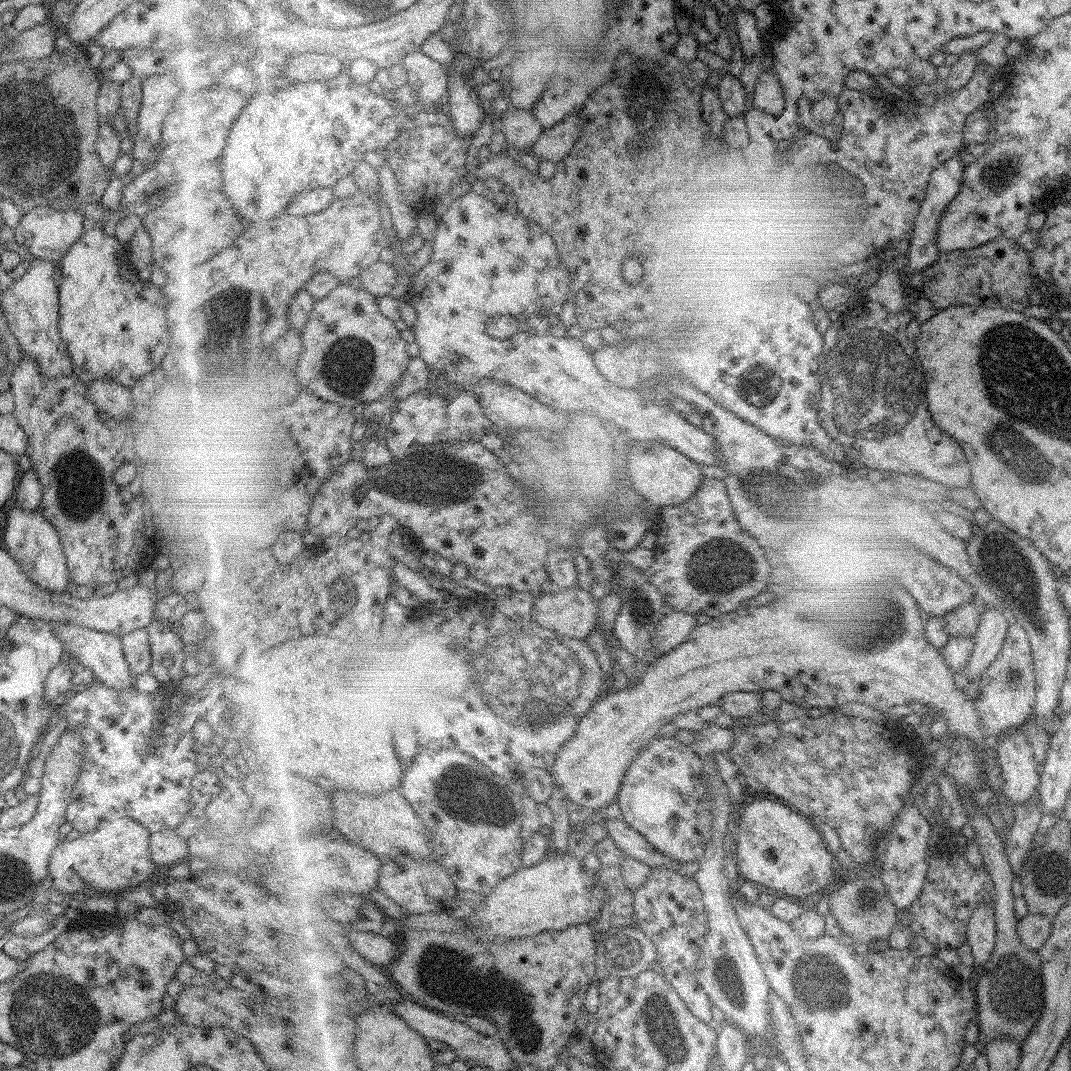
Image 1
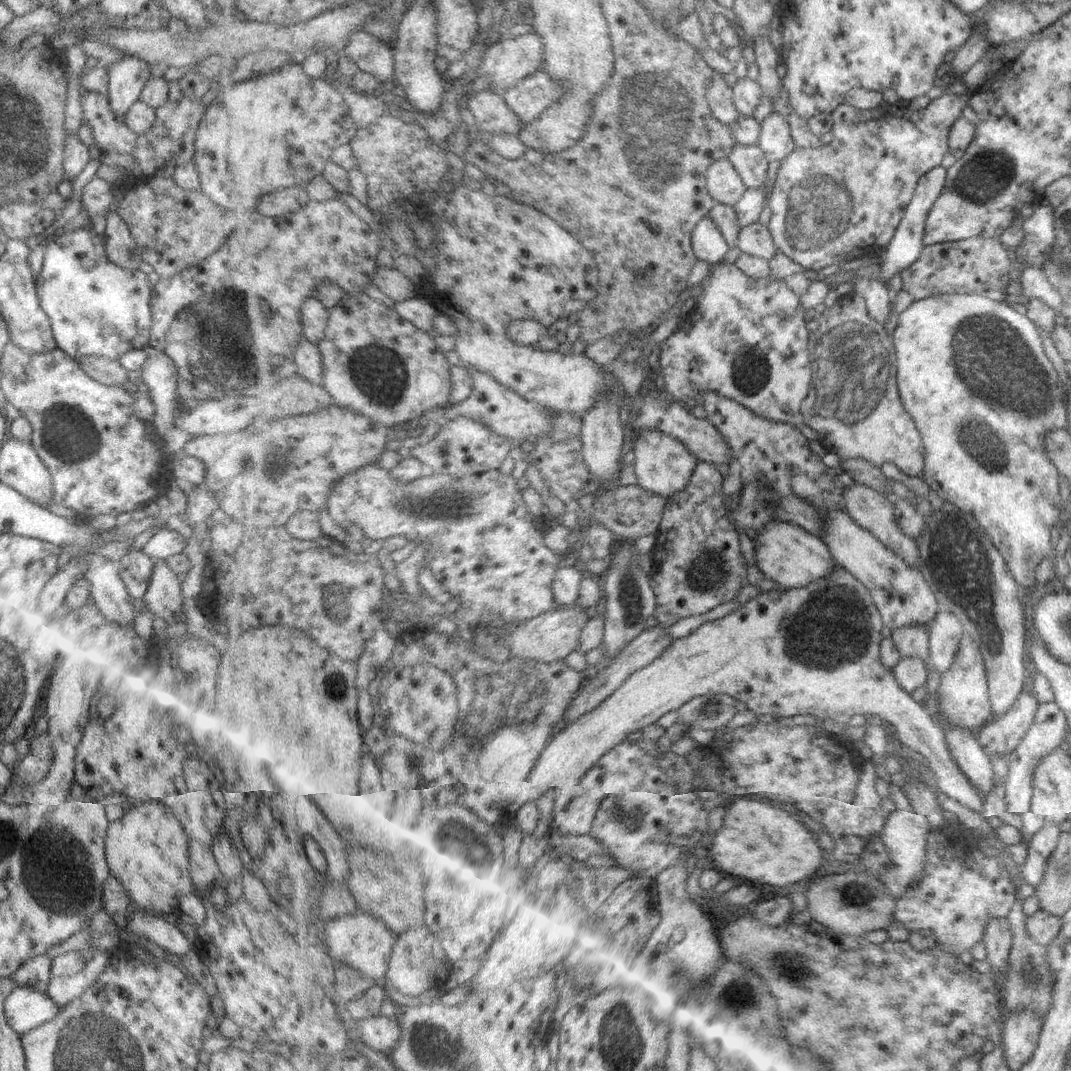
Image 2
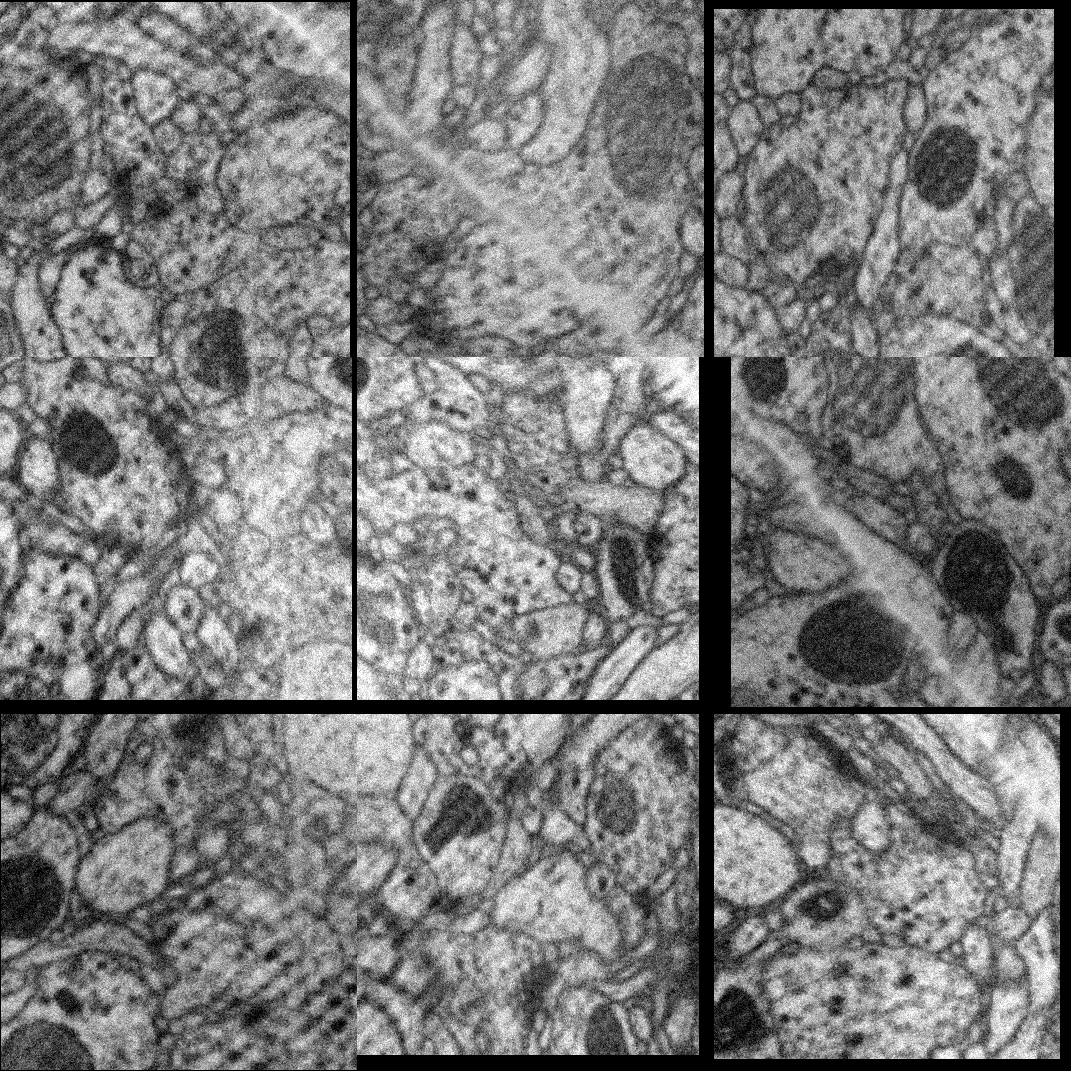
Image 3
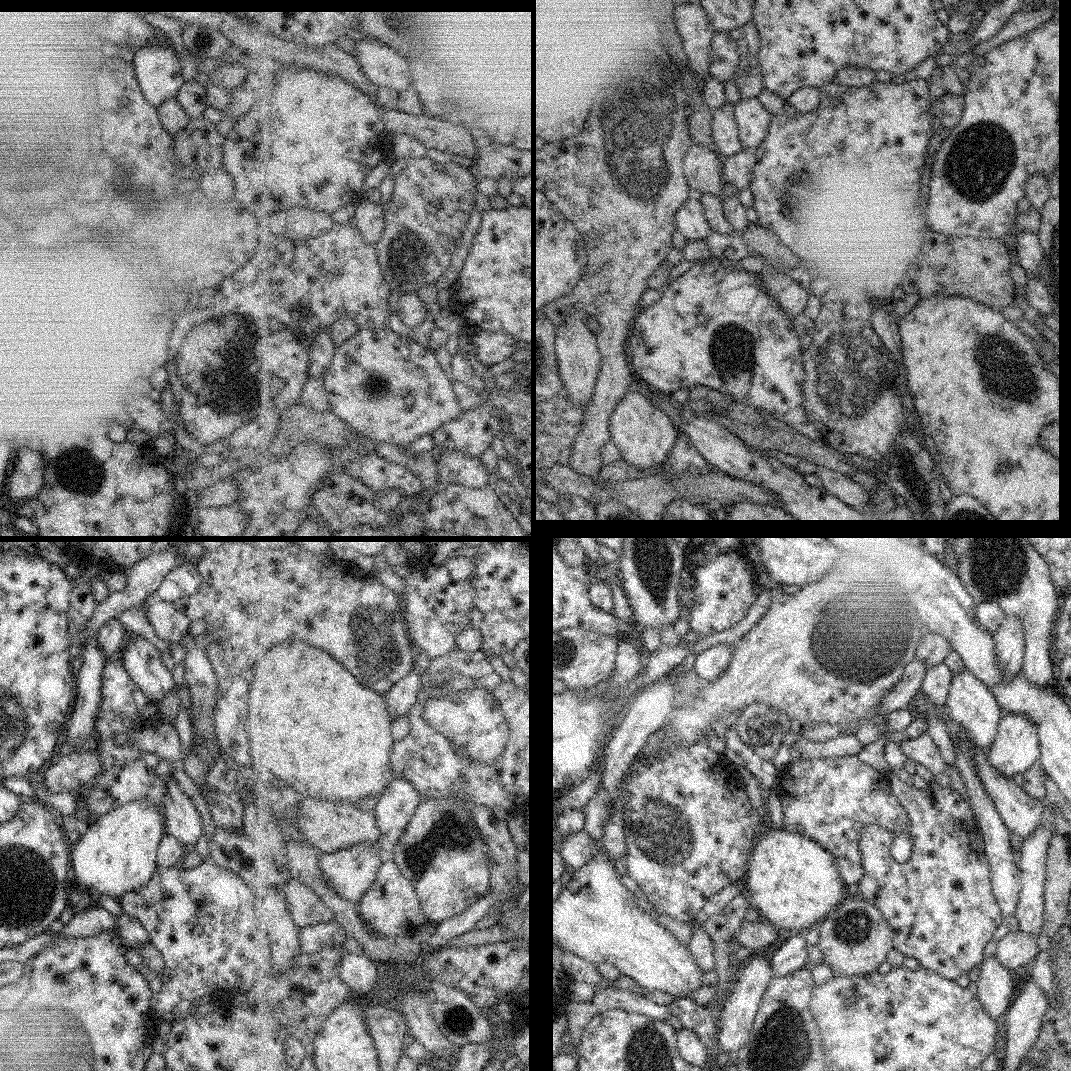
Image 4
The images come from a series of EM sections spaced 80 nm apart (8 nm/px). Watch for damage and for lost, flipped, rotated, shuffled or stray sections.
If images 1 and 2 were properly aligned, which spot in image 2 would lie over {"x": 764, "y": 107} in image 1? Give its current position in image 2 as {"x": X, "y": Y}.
{"x": 777, "y": 109}

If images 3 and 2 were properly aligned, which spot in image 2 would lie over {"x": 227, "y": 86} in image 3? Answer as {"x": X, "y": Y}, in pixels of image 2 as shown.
{"x": 198, "y": 53}

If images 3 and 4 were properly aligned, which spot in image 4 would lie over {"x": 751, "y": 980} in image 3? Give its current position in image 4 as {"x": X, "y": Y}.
{"x": 797, "y": 997}

